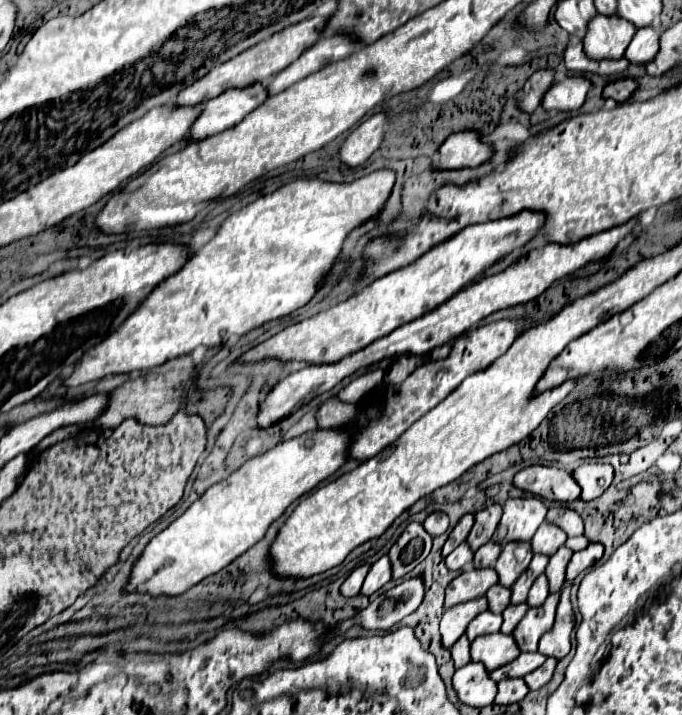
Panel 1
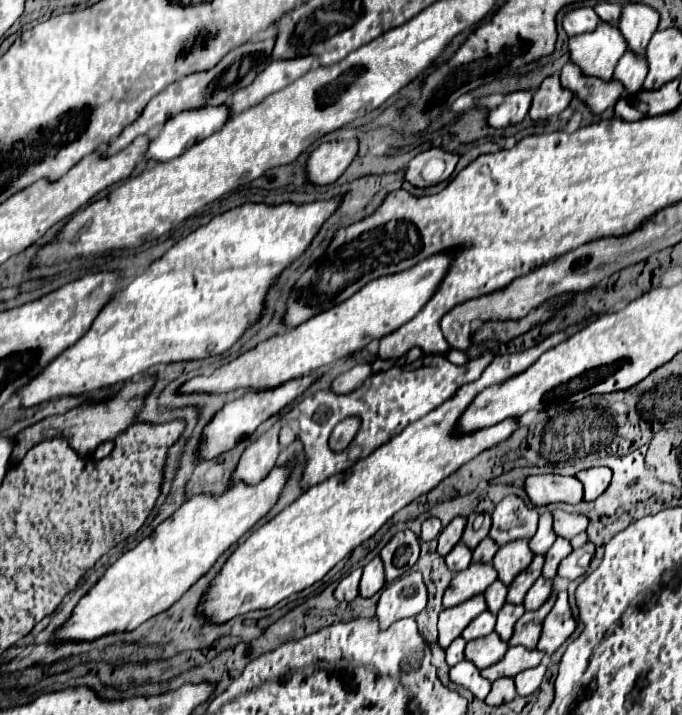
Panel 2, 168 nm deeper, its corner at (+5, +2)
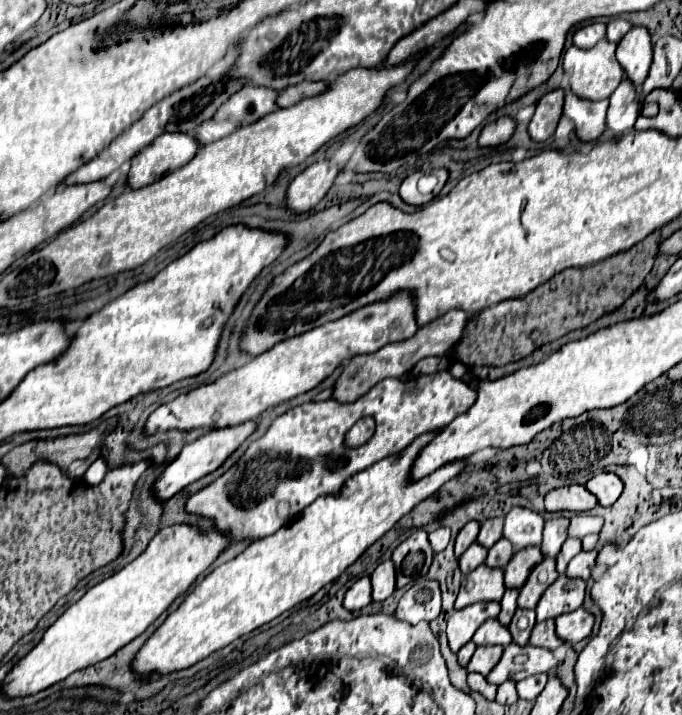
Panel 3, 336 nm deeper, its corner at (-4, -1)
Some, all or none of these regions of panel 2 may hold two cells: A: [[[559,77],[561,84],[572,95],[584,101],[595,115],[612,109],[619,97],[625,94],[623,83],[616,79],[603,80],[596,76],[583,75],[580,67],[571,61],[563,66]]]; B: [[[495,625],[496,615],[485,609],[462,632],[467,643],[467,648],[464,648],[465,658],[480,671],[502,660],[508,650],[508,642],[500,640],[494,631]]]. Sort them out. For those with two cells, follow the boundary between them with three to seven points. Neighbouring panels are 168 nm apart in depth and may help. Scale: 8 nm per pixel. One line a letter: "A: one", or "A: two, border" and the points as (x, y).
A: one
B: two, border (493, 631), (479, 637), (466, 642)

